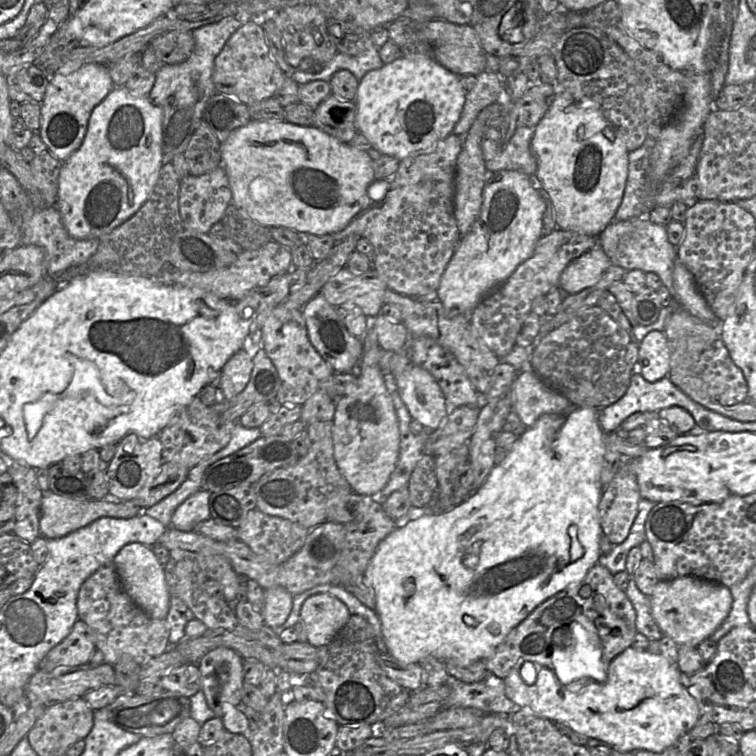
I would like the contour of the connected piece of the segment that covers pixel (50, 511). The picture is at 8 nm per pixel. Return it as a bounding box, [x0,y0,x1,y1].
[40,491,142,539]

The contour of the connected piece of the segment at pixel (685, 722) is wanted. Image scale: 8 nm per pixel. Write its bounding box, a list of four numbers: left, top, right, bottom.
[503,647,700,753]

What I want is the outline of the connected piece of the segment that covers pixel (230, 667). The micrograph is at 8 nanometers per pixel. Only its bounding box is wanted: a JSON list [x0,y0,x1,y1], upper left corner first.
[197,647,243,718]

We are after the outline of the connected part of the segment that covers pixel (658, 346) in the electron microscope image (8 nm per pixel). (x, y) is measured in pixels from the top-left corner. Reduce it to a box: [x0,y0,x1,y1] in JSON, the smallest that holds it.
[636,331,670,382]

